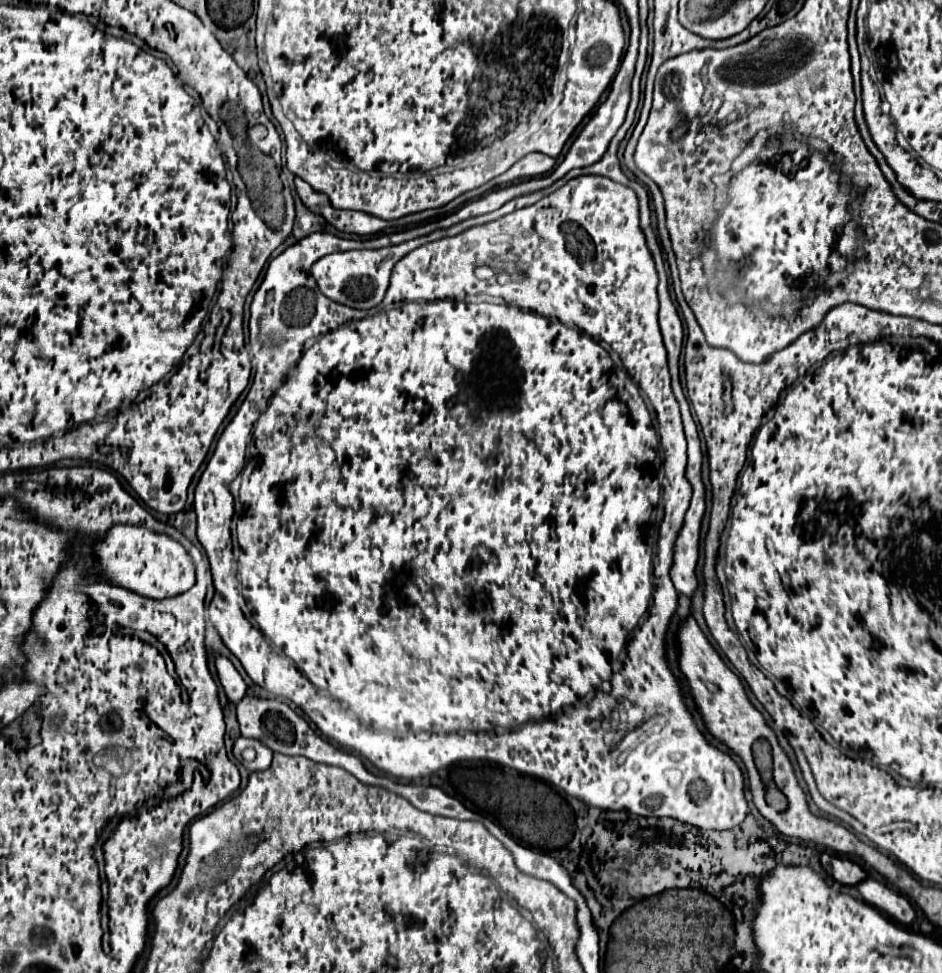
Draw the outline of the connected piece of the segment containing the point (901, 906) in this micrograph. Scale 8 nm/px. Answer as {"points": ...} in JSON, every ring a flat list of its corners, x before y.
{"points":[[870,878,860,882,858,890,870,906,874,906,880,912,888,914,898,924,904,924,904,926,914,924,914,920,916,920,914,906,902,894,898,894,896,890,890,890,888,886,880,884,878,880,870,880]]}

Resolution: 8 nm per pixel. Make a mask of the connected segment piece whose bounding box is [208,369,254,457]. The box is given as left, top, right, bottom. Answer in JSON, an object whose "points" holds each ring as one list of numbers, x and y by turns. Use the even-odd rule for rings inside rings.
{"points":[[254,369,252,370,252,372,253,372,253,374,252,374,252,376,251,376,251,378,250,378,250,383,249,383,248,387,247,387,247,388,244,390,244,392,239,396,238,400,236,400,236,402,233,404,232,408,230,408,230,412,228,412,226,418,223,420,220,428,218,429,218,432,216,433,216,436,215,436,215,438,214,438,211,446,210,446,210,450,209,450,209,452,208,452,208,457,210,457,210,456,214,453,214,450,215,450,215,448,216,448,216,444,217,444,217,442,218,442,221,434,222,434,222,432,224,431,224,428,226,428,226,426,231,422,232,418,236,415,238,409,240,408,241,404,242,404,243,401,245,400,245,398,246,398,247,394,248,394,248,390,250,389,250,386,251,386,251,383,252,383,252,378,253,378,253,375,254,375]]}

